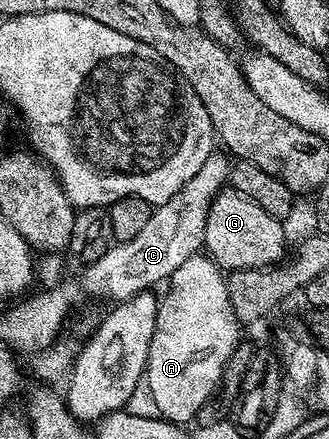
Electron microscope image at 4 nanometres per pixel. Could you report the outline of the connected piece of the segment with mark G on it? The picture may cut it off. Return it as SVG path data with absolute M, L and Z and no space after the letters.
M224 190L216 196L205 222L203 242L212 260L223 270L237 268L265 268L284 259L284 225L275 220L257 202L245 198L240 192Z

